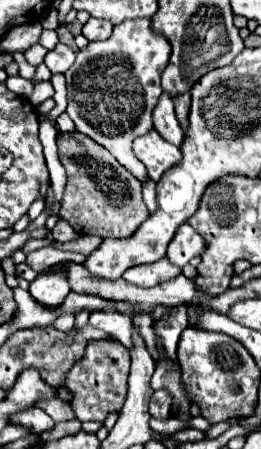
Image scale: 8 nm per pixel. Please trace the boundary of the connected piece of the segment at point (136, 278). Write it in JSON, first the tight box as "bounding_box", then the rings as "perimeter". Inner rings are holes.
{"bounding_box":[125,257,181,287],"perimeter":[[[165,257],[151,263],[151,265],[139,265],[139,267],[131,267],[131,271],[125,271],[125,279],[131,285],[137,287],[155,287],[167,279],[173,279],[175,275],[179,275],[181,269],[171,265]]]}

